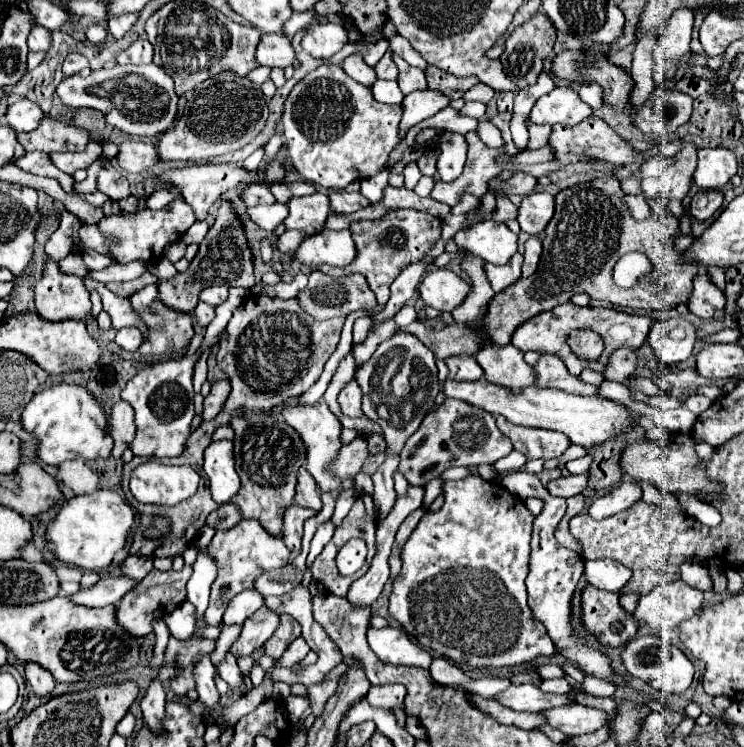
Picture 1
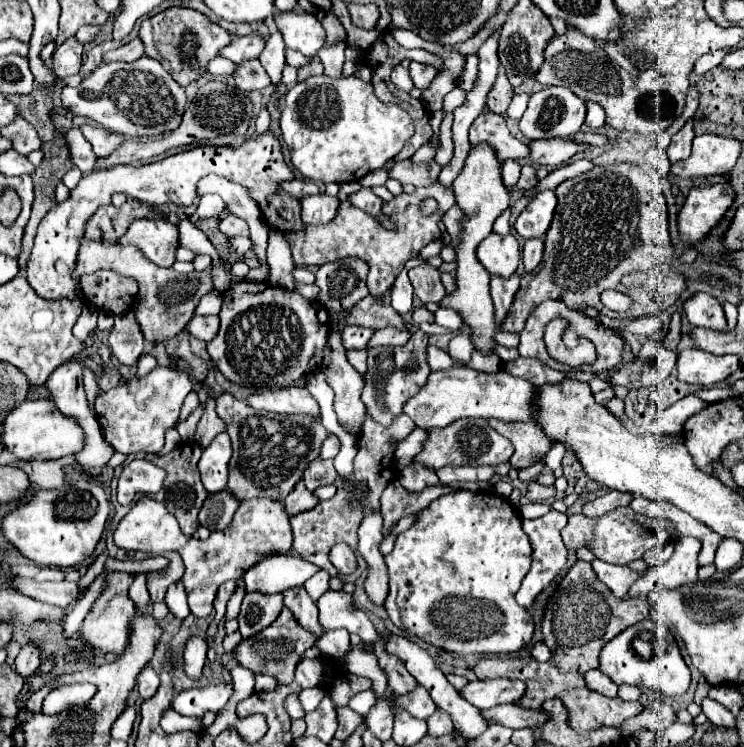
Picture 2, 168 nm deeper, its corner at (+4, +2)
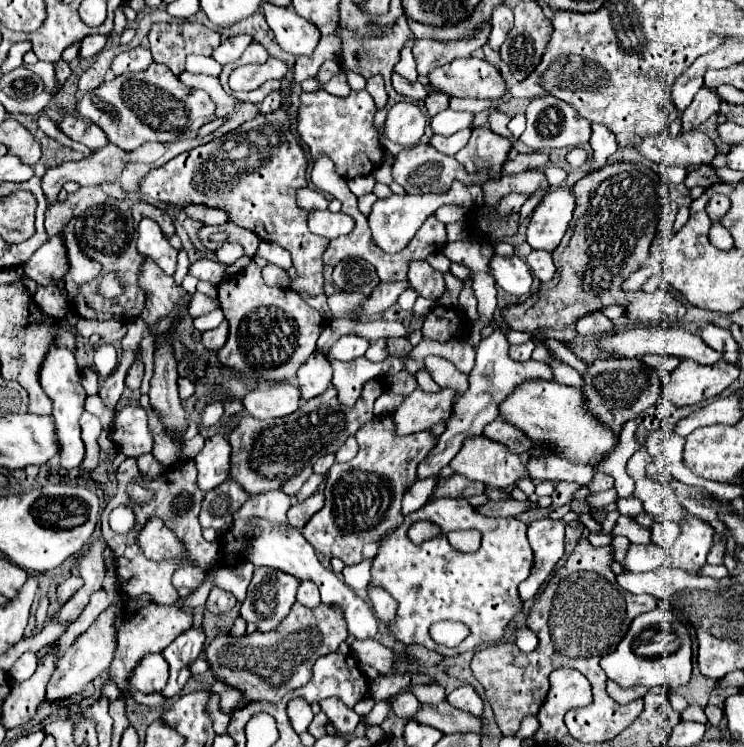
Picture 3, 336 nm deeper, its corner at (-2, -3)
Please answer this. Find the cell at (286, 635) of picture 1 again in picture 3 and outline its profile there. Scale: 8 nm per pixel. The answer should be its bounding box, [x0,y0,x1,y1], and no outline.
[206,603,346,705]

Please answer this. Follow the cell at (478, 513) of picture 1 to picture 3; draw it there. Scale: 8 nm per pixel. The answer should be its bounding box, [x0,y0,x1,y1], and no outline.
[370,499,532,655]

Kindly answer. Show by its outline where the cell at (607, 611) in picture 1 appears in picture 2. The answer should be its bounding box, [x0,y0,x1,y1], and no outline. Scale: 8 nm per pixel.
[474,560,648,731]

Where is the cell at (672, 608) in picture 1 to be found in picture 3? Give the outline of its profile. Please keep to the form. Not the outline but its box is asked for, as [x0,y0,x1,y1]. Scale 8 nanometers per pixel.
[670,515,712,573]

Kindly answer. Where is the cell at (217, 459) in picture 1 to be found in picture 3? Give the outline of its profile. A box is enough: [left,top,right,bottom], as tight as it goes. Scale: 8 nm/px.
[194,435,230,491]

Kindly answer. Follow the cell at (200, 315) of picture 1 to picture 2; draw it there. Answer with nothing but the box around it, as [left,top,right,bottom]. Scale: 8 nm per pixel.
[188,316,220,342]

